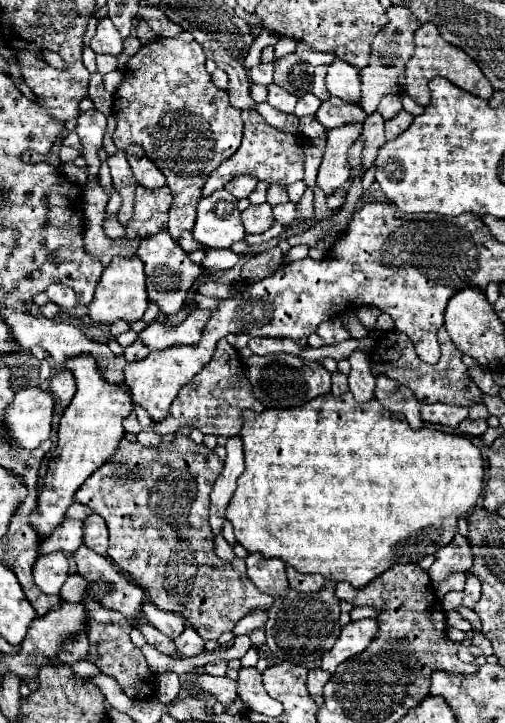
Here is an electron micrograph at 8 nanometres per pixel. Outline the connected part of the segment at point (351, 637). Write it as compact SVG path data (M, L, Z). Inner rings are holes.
M362 619L362 621L350 621L346 627L342 627L342 633L334 647L322 657L322 669L334 673L334 665L358 655L368 647L368 643L374 639L378 631L376 619Z

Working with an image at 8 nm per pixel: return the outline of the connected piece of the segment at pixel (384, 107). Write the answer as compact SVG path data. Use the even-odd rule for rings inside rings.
M386 95L380 105L378 105L378 113L388 121L394 119L398 113L402 111L402 103L400 103L400 95Z

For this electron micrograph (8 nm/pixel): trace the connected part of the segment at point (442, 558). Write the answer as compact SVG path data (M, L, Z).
M460 533L454 535L454 541L446 545L446 549L438 549L436 561L428 569L428 575L432 579L432 585L438 587L440 581L444 581L450 573L456 571L468 571L472 567L472 553L470 543Z

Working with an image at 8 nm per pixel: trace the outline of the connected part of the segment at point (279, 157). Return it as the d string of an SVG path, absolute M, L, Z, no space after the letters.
M242 111L242 119L244 119L242 145L230 159L226 159L218 169L214 169L214 173L210 173L202 189L202 197L208 197L216 189L222 189L232 177L242 173L250 173L270 185L290 185L304 177L304 143L300 137L270 127L258 111Z

